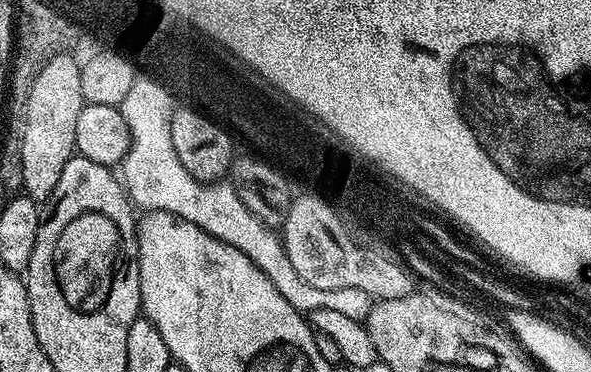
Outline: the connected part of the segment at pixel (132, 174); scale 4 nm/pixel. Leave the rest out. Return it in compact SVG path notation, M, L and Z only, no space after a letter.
M138 77L137 82L131 84L131 92L127 92L127 100L121 102L119 109L123 120L129 126L131 137L129 150L123 159L123 167L125 166L123 185L134 207L143 206L143 210L147 212L165 210L169 214L178 214L183 220L195 224L200 230L205 230L211 236L239 248L239 252L243 252L243 256L250 258L267 276L267 280L271 280L271 284L275 284L275 288L279 288L279 296L283 296L283 300L287 300L287 304L291 304L299 311L331 309L358 320L363 320L369 314L370 296L360 288L315 288L315 284L307 284L307 280L303 280L303 276L299 276L299 272L295 272L295 267L291 265L291 260L285 251L284 241L278 235L276 238L273 235L276 233L270 227L264 226L254 214L247 212L247 204L243 204L243 200L239 200L232 185L221 180L200 182L195 180L195 176L191 176L191 172L187 172L187 168L183 168L183 164L179 164L179 156L175 156L175 148L171 144L171 116L175 103L173 103L167 87L160 86L153 78Z

